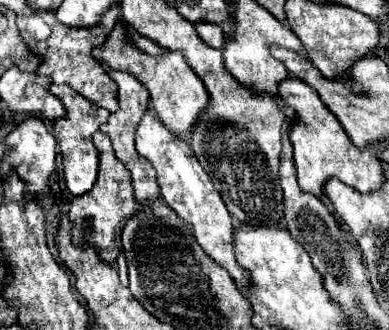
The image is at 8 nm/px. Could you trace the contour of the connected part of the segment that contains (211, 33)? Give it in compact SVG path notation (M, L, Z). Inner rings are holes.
M197 24L197 34L201 36L201 40L205 44L209 44L211 48L217 48L217 50L225 50L225 38L223 38L223 32L217 30L217 26L213 24Z

